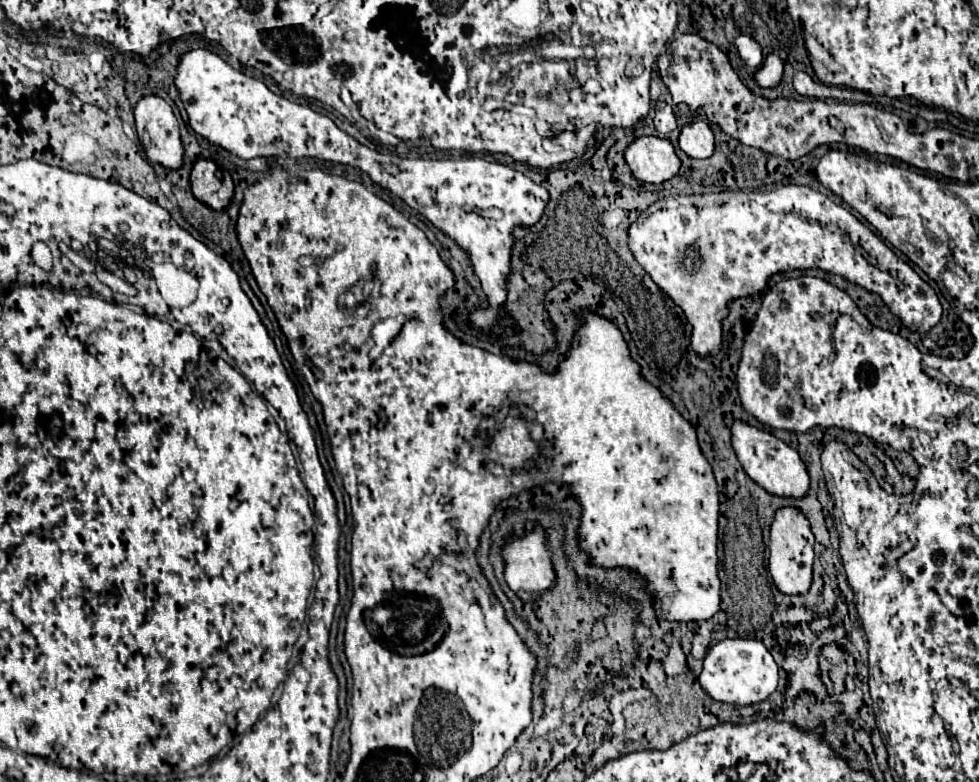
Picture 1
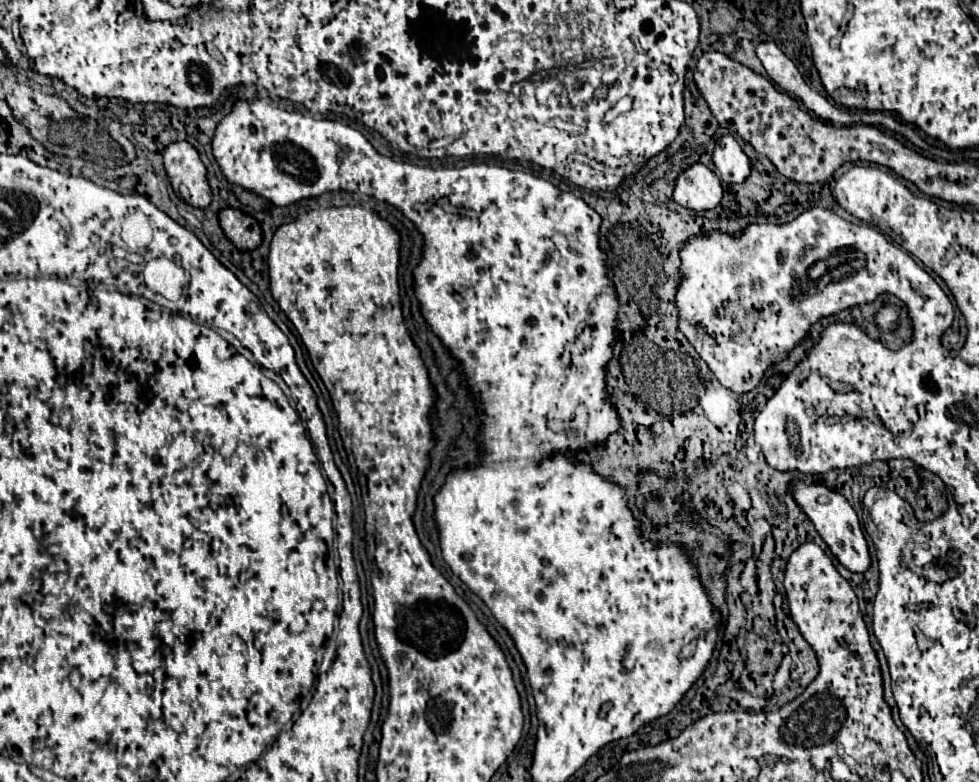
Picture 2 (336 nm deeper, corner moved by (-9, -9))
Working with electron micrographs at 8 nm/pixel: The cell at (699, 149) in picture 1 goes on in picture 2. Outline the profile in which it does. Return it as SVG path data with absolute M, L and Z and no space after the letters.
M723 136L717 140L713 150L713 164L723 182L735 184L743 182L749 176L749 158L741 150L739 142L733 136Z

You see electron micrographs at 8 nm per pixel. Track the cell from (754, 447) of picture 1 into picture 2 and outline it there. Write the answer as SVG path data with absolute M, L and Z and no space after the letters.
M793 478L789 482L789 488L791 488L791 496L797 502L799 510L813 522L815 530L825 540L825 544L831 548L835 558L851 572L865 572L871 562L867 542L861 532L859 518L857 518L855 510L851 508L851 504L845 500L845 496L841 496L839 492L835 492L823 484L807 484L801 478Z

